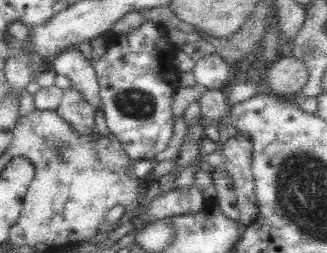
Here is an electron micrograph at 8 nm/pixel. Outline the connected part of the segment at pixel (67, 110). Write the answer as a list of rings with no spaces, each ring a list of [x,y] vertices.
[[[70,84],[66,89],[63,89],[62,99],[56,110],[80,134],[87,134],[94,129],[94,108],[76,86]]]

